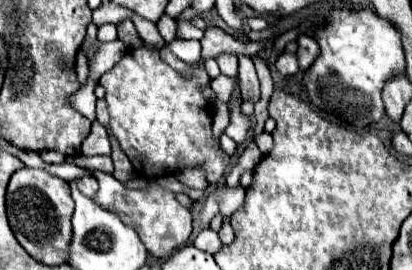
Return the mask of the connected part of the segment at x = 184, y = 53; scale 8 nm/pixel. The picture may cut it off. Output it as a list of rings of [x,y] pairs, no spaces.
[[[173,39],[171,43],[167,43],[167,47],[173,55],[177,55],[181,61],[185,61],[189,65],[199,65],[199,61],[201,61],[201,43],[199,41]]]

